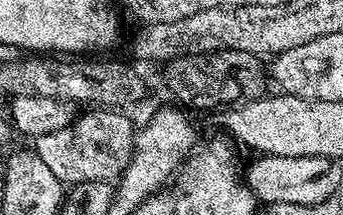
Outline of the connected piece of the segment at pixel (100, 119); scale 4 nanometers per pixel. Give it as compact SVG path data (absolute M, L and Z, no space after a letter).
M90 107L87 110L83 117L82 114L75 116L68 127L60 127L60 131L40 135L32 141L34 152L44 159L52 175L67 186L89 181L117 182L134 150L136 125L122 114L125 112L114 107Z

